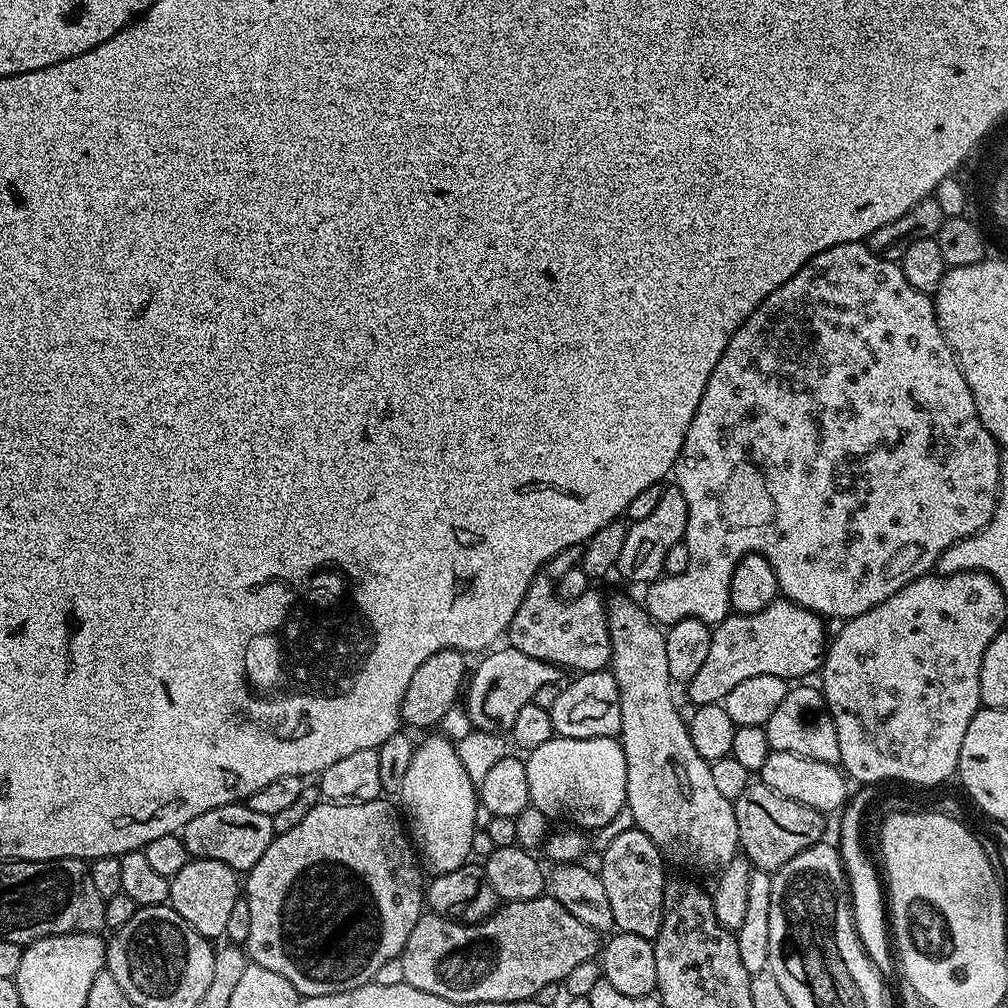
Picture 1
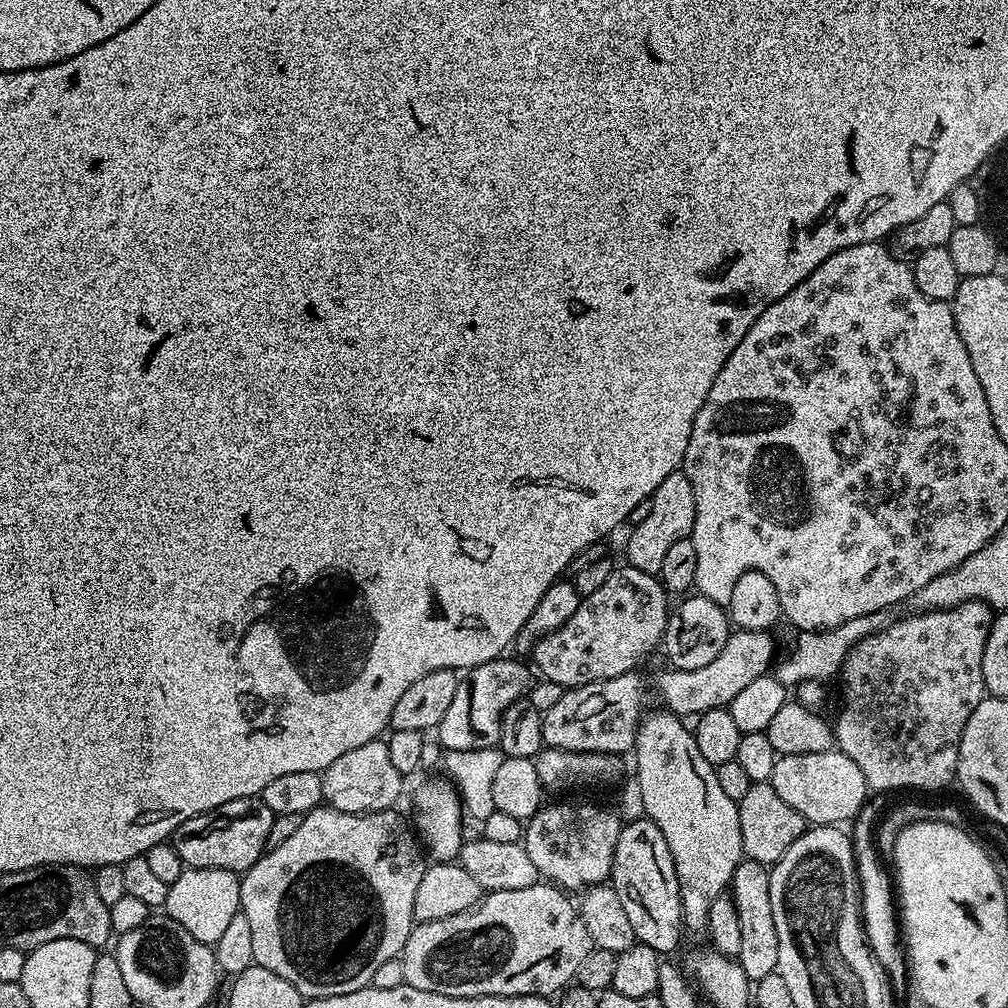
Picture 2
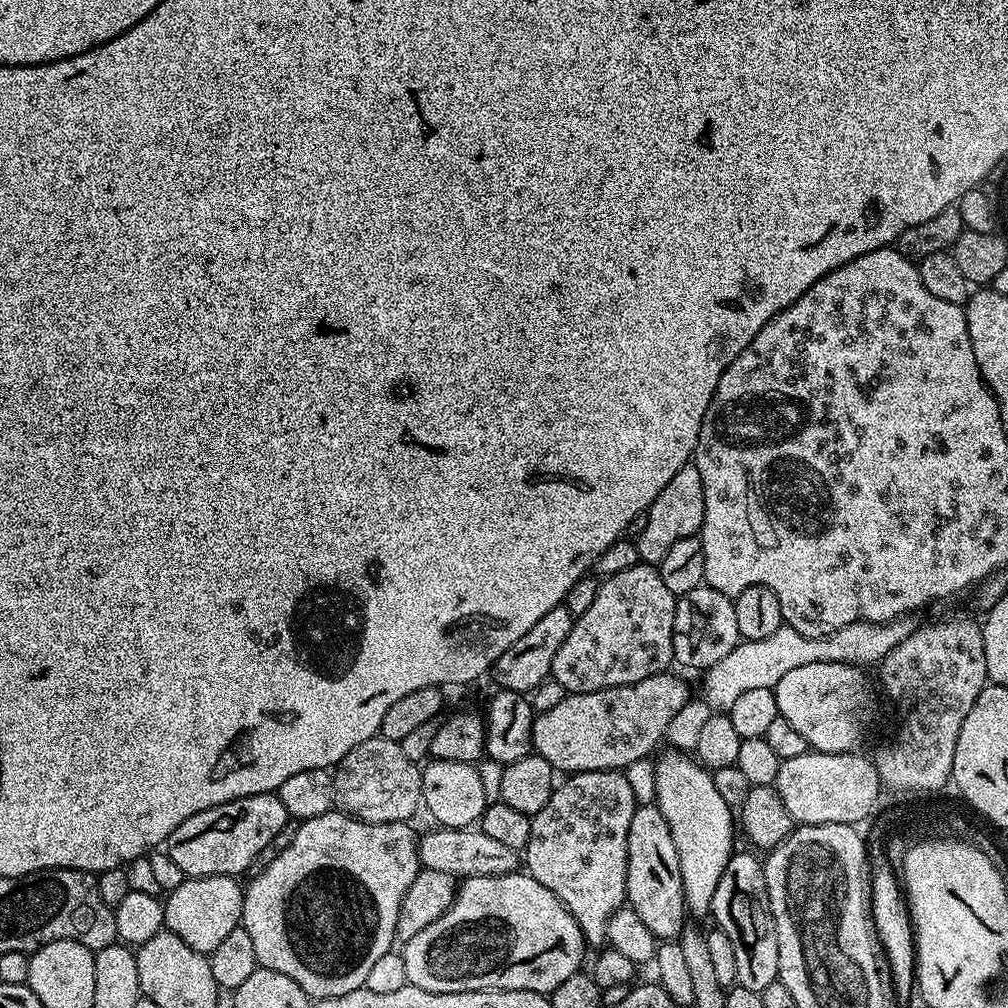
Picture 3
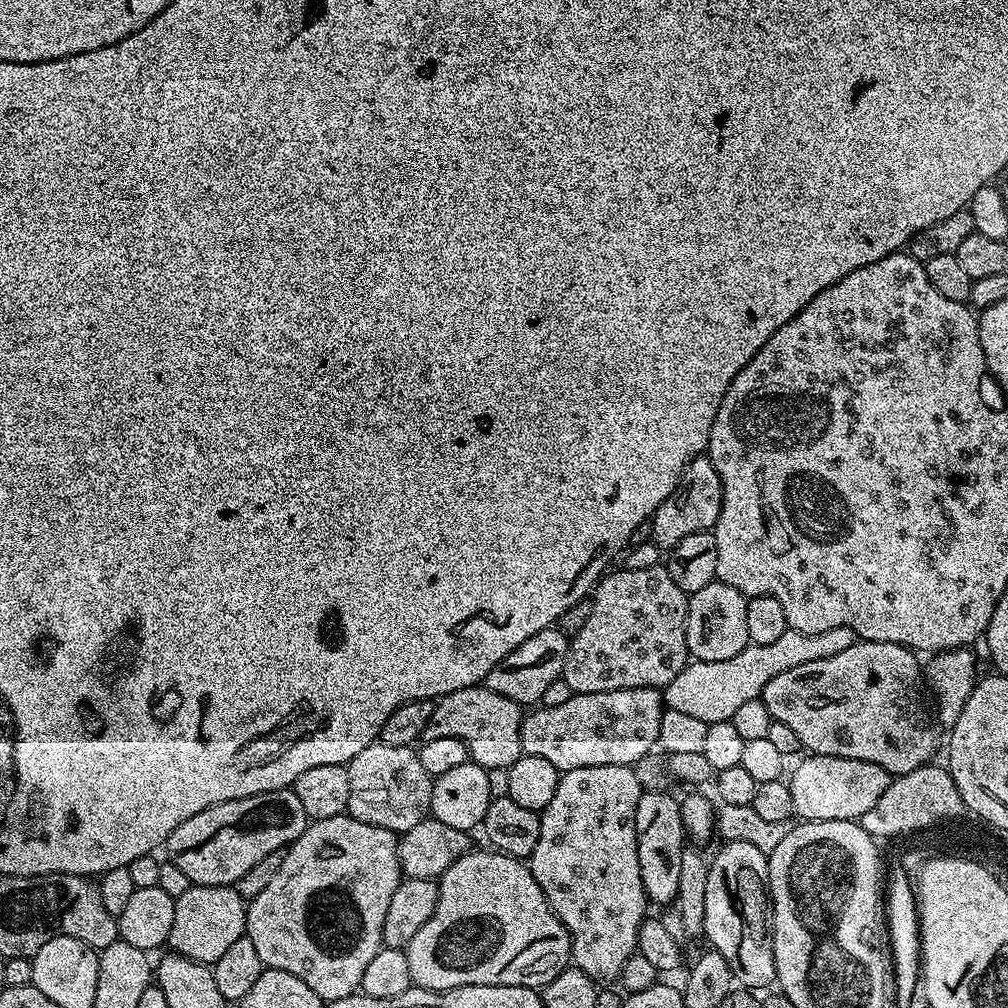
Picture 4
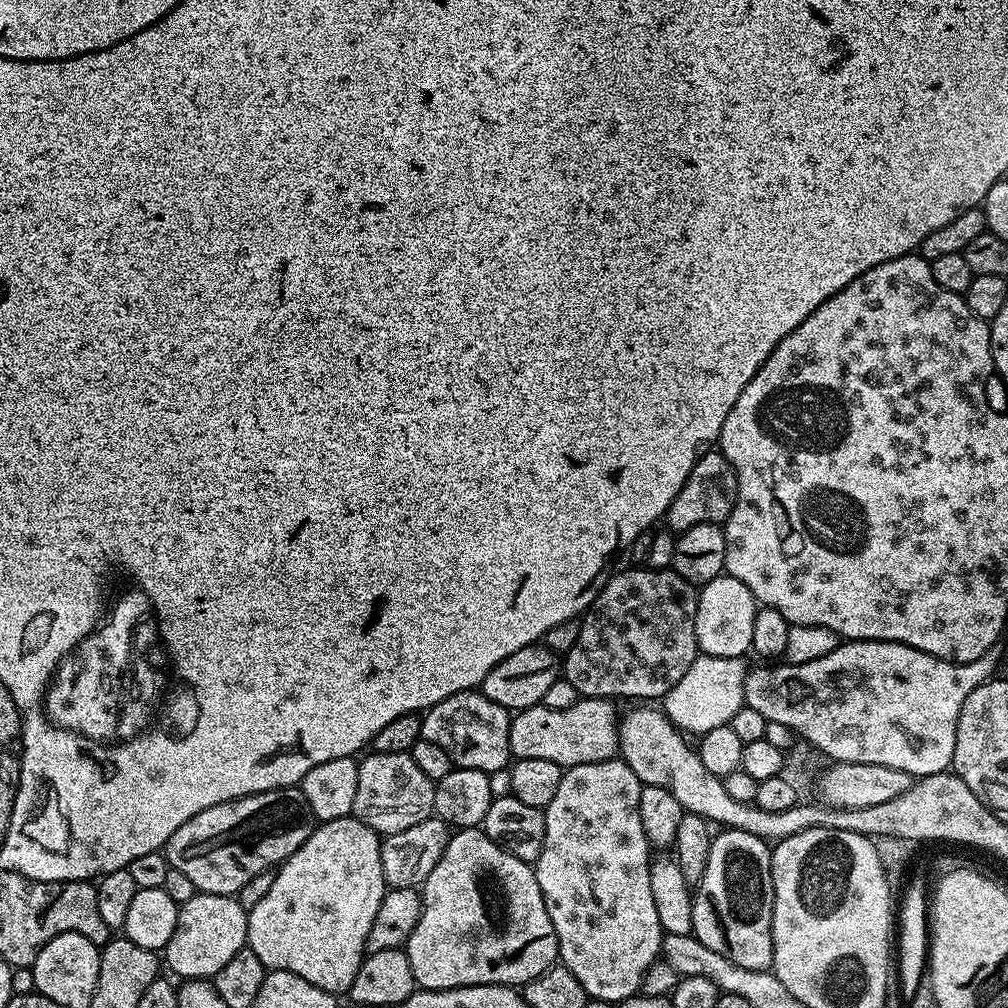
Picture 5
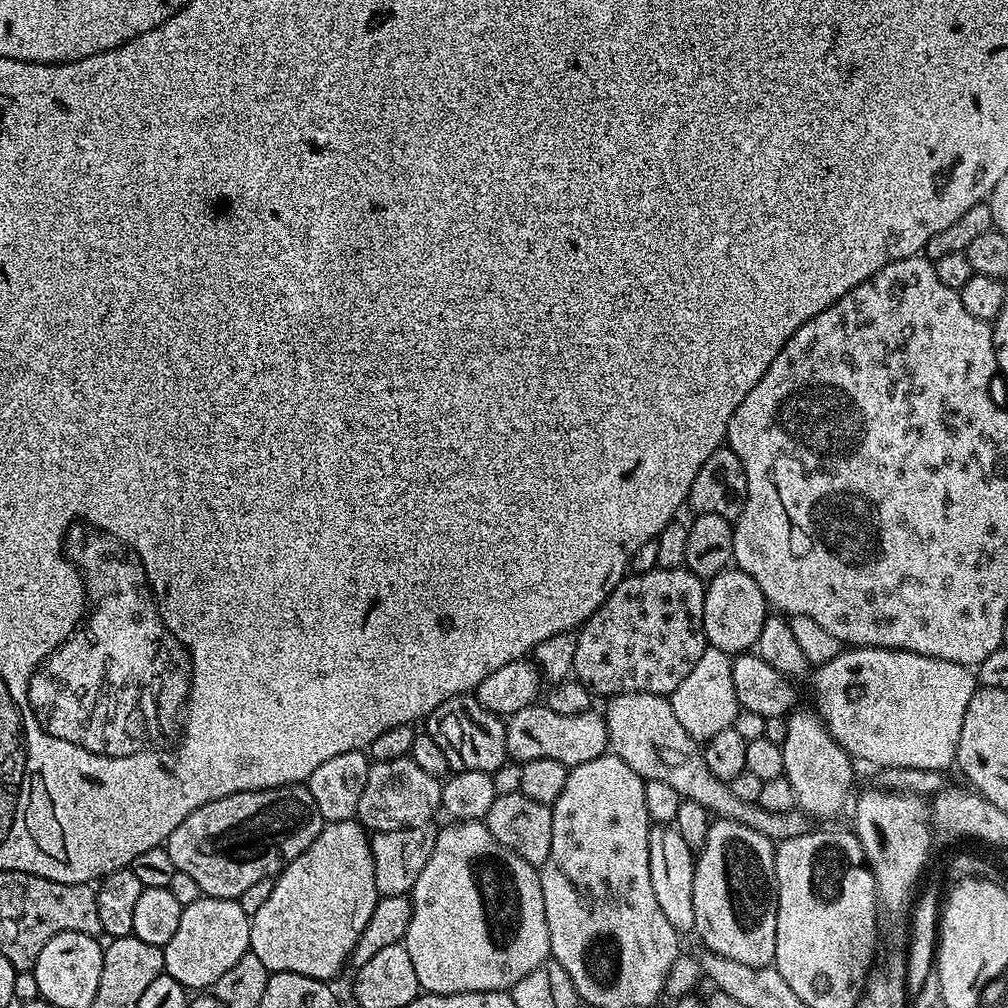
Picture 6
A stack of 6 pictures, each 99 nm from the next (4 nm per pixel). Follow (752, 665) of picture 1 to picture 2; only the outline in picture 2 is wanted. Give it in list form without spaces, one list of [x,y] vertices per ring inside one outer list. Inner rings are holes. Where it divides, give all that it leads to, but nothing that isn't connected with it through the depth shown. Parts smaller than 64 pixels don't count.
[[[729,631],[726,646],[722,654],[698,670],[667,670],[660,676],[660,696],[665,700],[667,711],[676,713],[681,718],[699,718],[704,712],[715,708],[727,708],[729,702],[754,678],[769,675],[777,659],[776,644],[772,641],[773,633]]]

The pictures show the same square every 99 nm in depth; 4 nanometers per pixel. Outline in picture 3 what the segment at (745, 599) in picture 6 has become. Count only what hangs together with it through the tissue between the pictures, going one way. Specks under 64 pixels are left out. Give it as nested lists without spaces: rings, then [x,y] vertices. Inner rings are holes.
[[[701,586],[690,590],[676,601],[674,614],[674,660],[684,668],[713,668],[730,650],[741,643],[738,617],[734,614],[733,597],[718,590]]]

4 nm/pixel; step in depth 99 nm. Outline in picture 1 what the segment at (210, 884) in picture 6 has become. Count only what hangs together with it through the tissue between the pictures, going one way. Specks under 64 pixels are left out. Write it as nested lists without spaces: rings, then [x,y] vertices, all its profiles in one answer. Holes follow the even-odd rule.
[[[244,802],[208,808],[206,814],[192,816],[182,829],[182,839],[189,857],[222,862],[238,874],[251,872],[258,858],[266,854],[273,835],[272,817],[250,810]]]

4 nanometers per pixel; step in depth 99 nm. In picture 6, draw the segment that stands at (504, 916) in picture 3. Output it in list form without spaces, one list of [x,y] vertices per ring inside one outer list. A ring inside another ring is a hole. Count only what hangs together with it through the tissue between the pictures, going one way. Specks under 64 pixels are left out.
[[[462,820],[459,822],[448,822],[448,825],[437,831],[434,850],[422,866],[422,874],[414,882],[410,893],[412,902],[412,917],[410,926],[406,930],[402,941],[404,949],[410,954],[410,962],[414,962],[414,970],[418,974],[418,982],[425,993],[433,996],[449,996],[459,992],[503,992],[511,990],[516,983],[530,970],[549,959],[552,947],[550,946],[550,930],[546,922],[546,902],[542,898],[542,886],[540,885],[539,871],[533,865],[527,864],[518,854],[514,854],[508,848],[504,848],[490,834],[487,823],[479,820]]]

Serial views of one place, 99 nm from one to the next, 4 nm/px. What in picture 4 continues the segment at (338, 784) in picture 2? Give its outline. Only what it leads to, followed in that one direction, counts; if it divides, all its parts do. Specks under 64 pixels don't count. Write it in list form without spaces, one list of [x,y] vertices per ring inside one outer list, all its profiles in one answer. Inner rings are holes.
[[[377,742],[366,746],[362,754],[354,754],[346,767],[350,778],[350,798],[346,812],[358,822],[402,834],[406,830],[414,830],[418,822],[429,819],[433,777],[426,774],[420,753],[415,747],[386,746]]]

